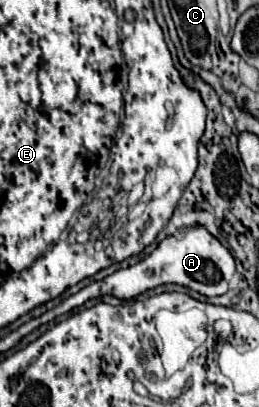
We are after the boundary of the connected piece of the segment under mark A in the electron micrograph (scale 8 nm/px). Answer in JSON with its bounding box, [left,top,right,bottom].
[69,225,235,311]

